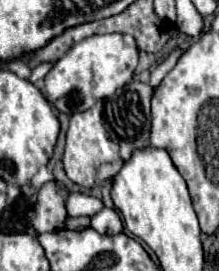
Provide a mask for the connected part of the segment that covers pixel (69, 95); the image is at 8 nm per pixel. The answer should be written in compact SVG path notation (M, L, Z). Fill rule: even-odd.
M108 33L108 35L92 35L78 45L74 45L44 79L42 93L54 105L54 109L72 115L76 111L86 111L94 105L94 101L112 95L116 89L124 87L128 79L132 79L134 69L138 65L138 45L132 35L126 33Z

